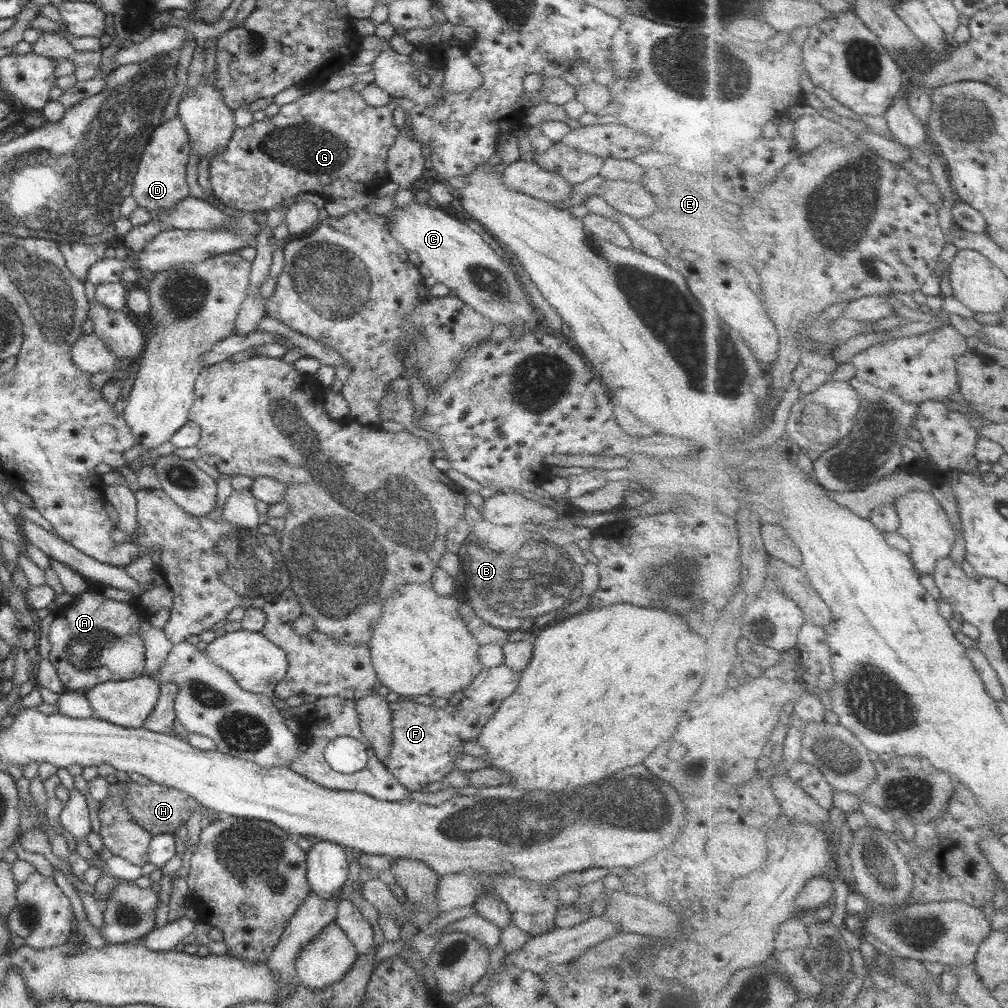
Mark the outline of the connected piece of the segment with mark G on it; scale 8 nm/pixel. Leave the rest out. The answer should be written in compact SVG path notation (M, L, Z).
M344 87L336 92L325 91L322 88L317 89L306 95L302 95L297 101L290 102L279 108L279 113L274 117L266 117L261 121L254 121L250 126L246 128L238 128L234 131L230 142L223 149L223 152L219 152L214 159L210 161L210 182L212 185L212 193L215 198L230 208L236 208L246 213L253 213L254 211L268 211L284 200L288 200L300 192L310 192L317 194L326 200L338 200L339 198L350 198L357 192L360 194L373 193L381 186L389 182L388 172L388 153L392 145L396 142L398 135L402 129L394 125L392 120L392 110L394 106L390 103L390 106L375 107L370 106L363 98L360 92L352 91L350 87Z

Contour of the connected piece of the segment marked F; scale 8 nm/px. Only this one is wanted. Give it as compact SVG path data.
M502 664L494 668L483 668L464 688L464 697L455 706L440 708L404 699L389 703L393 744L384 766L410 792L425 790L430 782L440 782L448 776L448 772L455 769L453 762L458 754L463 753L464 742L477 740L502 701L516 690L520 677L520 672Z

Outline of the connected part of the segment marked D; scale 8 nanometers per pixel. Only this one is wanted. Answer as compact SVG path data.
M178 116L163 121L152 132L149 143L141 156L131 195L138 207L145 208L152 214L153 220L158 219L157 216L160 213L167 213L173 209L178 201L189 195L189 188L186 184L186 167L190 149L189 134Z

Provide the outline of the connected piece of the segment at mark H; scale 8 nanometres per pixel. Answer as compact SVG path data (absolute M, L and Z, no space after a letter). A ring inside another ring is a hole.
M130 781L126 783L123 790L125 790L123 805L126 812L138 826L145 828L152 837L160 834L172 835L201 808L201 804L192 796L188 796L186 792L163 784L151 782L148 785L140 785Z

